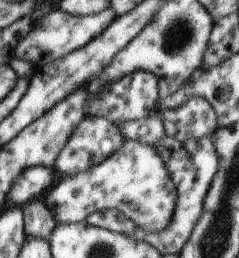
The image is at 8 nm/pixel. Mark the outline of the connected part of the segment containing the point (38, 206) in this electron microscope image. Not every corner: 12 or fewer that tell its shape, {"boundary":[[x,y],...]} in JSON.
{"boundary":[[44,198],[24,205],[26,238],[49,240],[57,225]]}

